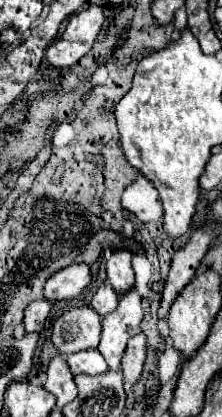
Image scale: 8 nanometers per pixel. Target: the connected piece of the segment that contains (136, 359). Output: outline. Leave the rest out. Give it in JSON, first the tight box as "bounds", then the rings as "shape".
{"bounds":[122,332,146,384],"shape":[[[140,332],[128,340],[128,346],[126,346],[126,352],[122,358],[124,382],[136,384],[140,380],[144,360],[146,360],[146,336]]]}

